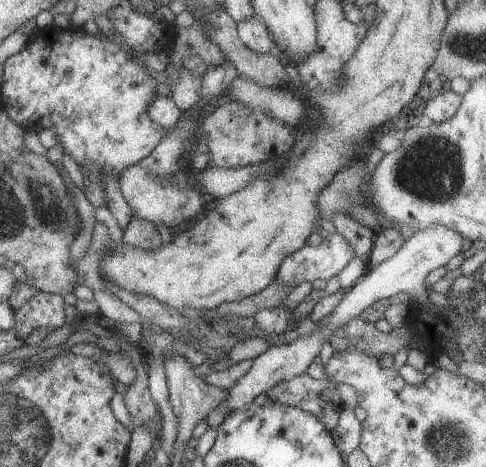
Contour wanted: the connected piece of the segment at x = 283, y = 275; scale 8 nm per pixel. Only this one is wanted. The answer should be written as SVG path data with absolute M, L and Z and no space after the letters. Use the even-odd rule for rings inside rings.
M327 233L318 246L303 245L287 255L277 269L274 282L281 286L293 286L316 278L335 276L355 257L352 246L339 234Z

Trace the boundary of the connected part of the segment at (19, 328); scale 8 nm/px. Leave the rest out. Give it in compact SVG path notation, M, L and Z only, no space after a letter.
M39 292L19 309L13 310L13 328L23 340L34 328L56 328L55 324L64 324L63 320L66 320L64 306L61 295Z

